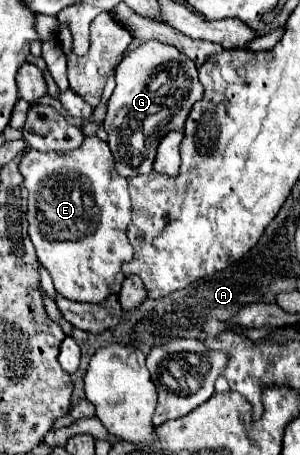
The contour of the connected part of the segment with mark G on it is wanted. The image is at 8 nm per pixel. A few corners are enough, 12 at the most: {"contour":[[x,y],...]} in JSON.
{"contour":[[146,41],[104,119],[116,173],[150,173],[202,97],[198,67]]}

